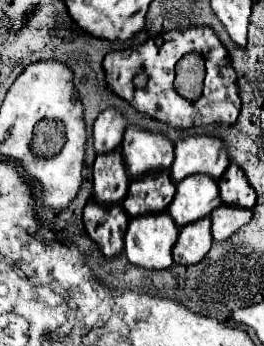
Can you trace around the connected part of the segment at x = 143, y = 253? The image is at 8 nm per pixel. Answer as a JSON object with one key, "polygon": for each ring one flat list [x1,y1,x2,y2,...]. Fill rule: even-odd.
{"polygon":[[142,215,130,221,130,227,124,237,126,259,142,269,162,271,170,267,172,247,178,239,178,227,170,221,170,215]]}

